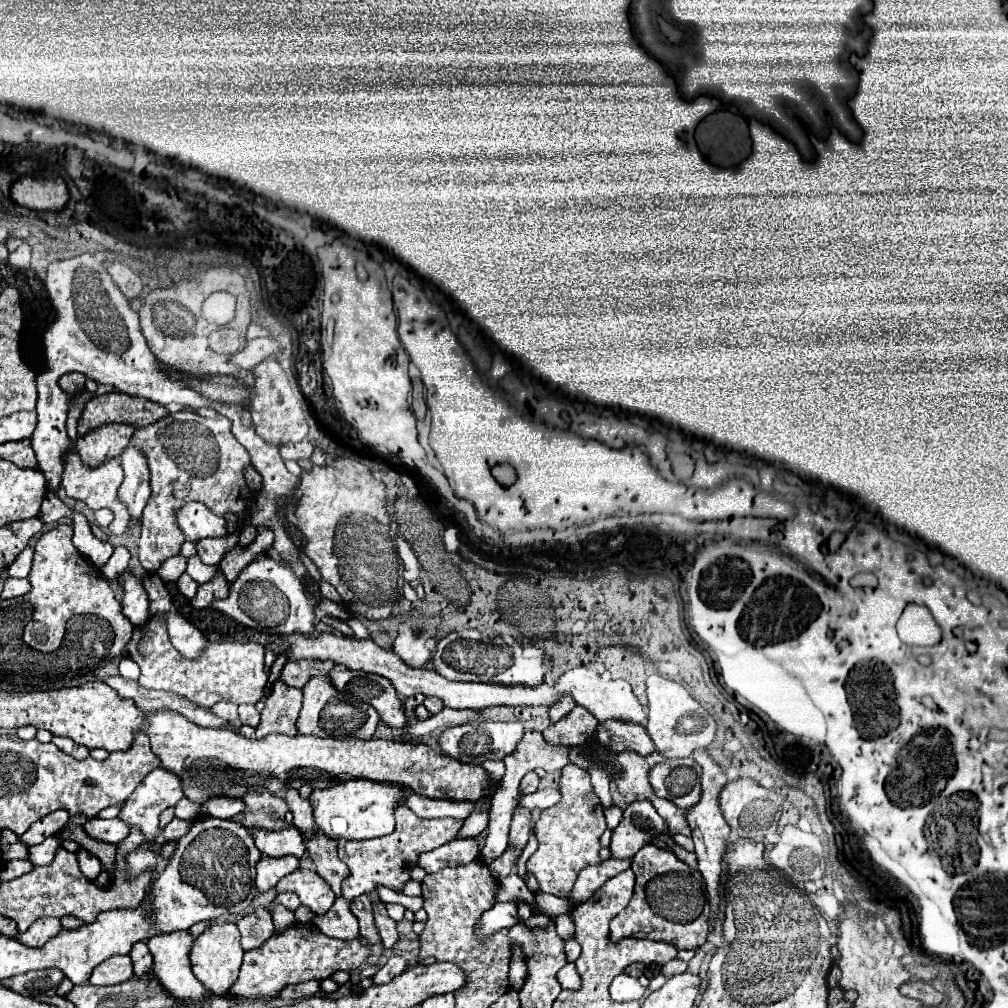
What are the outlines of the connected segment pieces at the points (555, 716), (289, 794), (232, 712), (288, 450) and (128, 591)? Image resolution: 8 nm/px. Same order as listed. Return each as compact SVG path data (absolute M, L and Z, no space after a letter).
M564 696L564 698L560 698L552 708L550 708L550 722L552 724L556 724L558 720L562 720L572 708L576 706L576 702L570 698L570 696Z
M294 788L286 790L286 802L288 808L294 814L294 826L302 832L304 838L310 838L314 832L318 832L314 820L312 820L312 806L308 800L302 800Z
M218 702L218 704L212 706L212 712L216 716L220 716L222 720L228 720L228 722L238 720L238 706L232 704L232 702Z
M302 440L298 444L284 444L280 448L280 454L284 460L308 460L312 456L314 446L308 440Z
M128 572L118 576L118 582L124 588L124 600L122 600L124 616L134 626L142 626L148 620L148 596L146 596L146 592L142 588L142 582L136 580Z

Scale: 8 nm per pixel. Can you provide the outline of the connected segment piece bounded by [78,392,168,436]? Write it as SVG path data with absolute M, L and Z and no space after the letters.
M122 392L94 396L86 402L84 412L78 420L78 436L84 436L104 424L130 424L134 428L142 428L166 414L168 410L164 406L140 396Z

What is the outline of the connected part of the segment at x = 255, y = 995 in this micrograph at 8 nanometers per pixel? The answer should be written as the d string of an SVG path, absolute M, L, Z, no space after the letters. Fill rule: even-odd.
M292 924L282 934L272 934L260 948L248 950L238 974L238 980L230 988L230 994L244 1000L270 1000L284 986L306 980L324 980L336 970L358 968L370 954L362 940L336 940L324 936L314 924Z

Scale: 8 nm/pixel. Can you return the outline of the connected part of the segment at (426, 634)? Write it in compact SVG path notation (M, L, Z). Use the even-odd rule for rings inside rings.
M428 616L408 618L398 628L398 638L394 642L392 652L398 654L404 664L410 664L412 668L422 668L432 656L430 650L426 648L426 640L434 636L438 622L440 622L438 618Z

